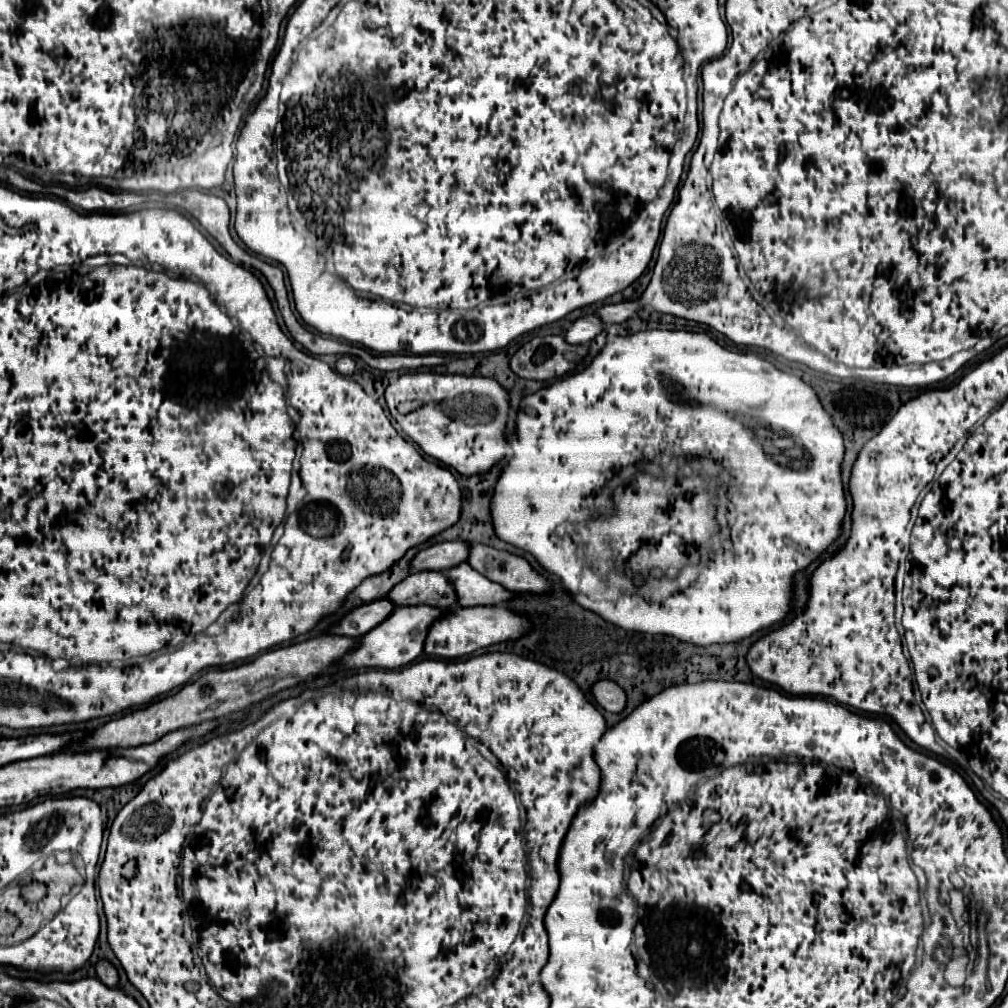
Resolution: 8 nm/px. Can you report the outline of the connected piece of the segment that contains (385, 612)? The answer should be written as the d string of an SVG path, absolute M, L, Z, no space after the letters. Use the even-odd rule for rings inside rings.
M378 599L374 603L362 605L348 615L344 615L342 623L332 627L330 633L340 633L348 637L362 637L368 631L372 631L376 625L380 625L390 613L394 611L394 603L390 599Z

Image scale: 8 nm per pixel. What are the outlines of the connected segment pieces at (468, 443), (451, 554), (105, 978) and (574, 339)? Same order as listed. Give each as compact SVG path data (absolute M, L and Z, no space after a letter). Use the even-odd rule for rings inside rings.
M412 373L402 375L396 383L390 383L386 389L386 403L396 417L398 425L406 435L420 445L420 449L442 461L448 467L454 467L460 475L472 477L488 473L500 459L508 455L506 451L506 419L510 413L508 391L494 379L488 377L466 377L466 375L438 375L438 373Z
M446 541L436 543L424 551L420 551L414 561L414 571L448 571L470 557L470 545L468 541Z
M100 961L96 965L96 973L98 973L98 979L108 985L108 987L118 987L118 973L116 969L108 963L108 961Z
M586 315L578 321L572 323L572 327L566 331L566 341L568 343L590 343L592 339L596 339L596 335L600 335L604 331L604 323L600 321L598 315Z

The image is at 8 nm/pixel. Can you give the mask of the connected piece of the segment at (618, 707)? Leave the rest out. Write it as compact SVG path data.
M598 681L592 687L596 701L610 713L622 713L626 707L626 693L614 681Z

